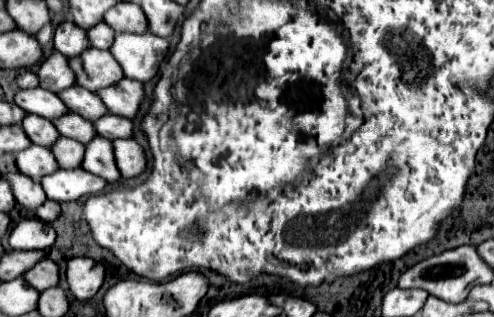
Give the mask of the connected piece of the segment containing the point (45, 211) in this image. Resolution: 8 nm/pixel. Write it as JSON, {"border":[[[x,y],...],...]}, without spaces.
{"border":[[[46,200],[42,206],[36,208],[36,216],[44,222],[52,222],[60,214],[60,204],[54,200]]]}

